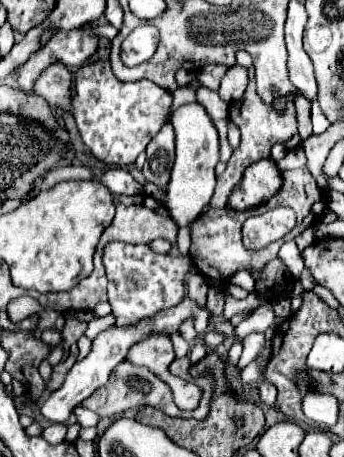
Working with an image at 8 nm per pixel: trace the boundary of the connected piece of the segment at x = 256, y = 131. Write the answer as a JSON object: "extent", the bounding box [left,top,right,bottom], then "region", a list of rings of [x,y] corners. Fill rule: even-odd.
{"extent":[210,51,298,209],"region":[[[238,51],[236,53],[236,65],[242,65],[248,69],[248,87],[242,95],[242,99],[238,101],[238,119],[230,119],[234,125],[238,125],[240,133],[242,133],[242,141],[240,141],[240,147],[232,153],[228,165],[226,165],[226,171],[218,177],[218,185],[216,185],[216,191],[214,191],[214,197],[210,201],[210,207],[218,207],[218,209],[224,209],[228,205],[228,197],[232,193],[232,189],[240,183],[242,179],[242,173],[248,165],[256,163],[258,159],[264,159],[264,157],[270,157],[270,149],[272,145],[276,143],[282,143],[286,145],[296,133],[298,133],[298,125],[296,125],[296,111],[294,111],[294,103],[288,99],[286,101],[286,109],[284,111],[276,111],[272,105],[264,105],[260,101],[260,97],[256,95],[254,91],[254,67],[252,67],[252,59],[246,51]]]}

